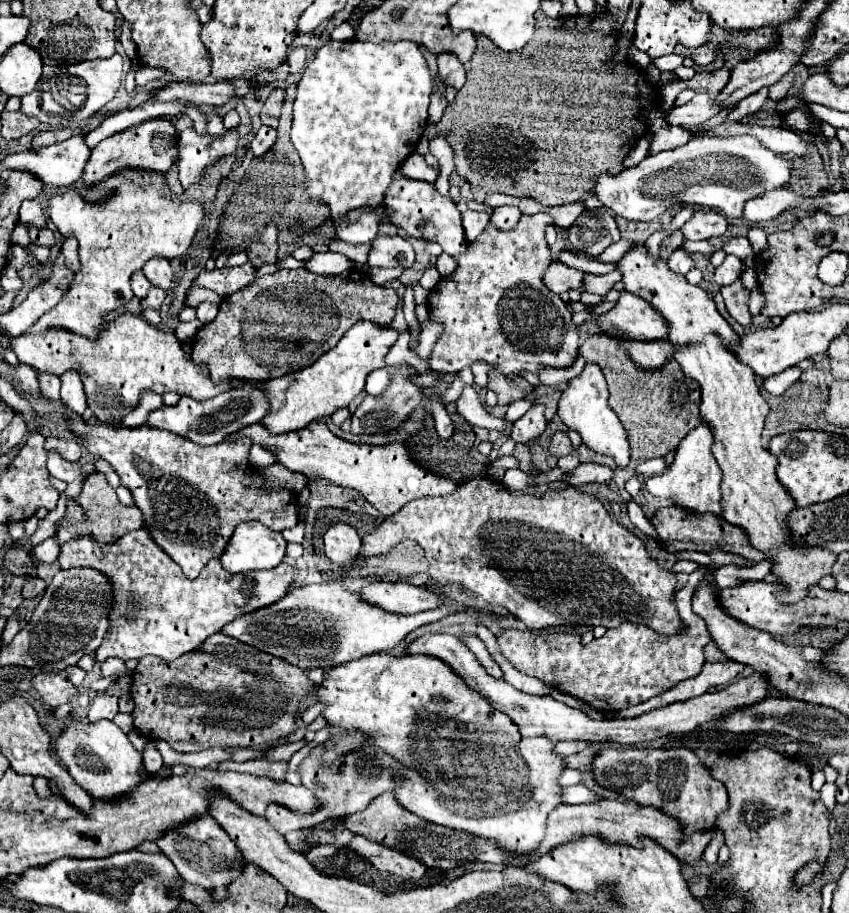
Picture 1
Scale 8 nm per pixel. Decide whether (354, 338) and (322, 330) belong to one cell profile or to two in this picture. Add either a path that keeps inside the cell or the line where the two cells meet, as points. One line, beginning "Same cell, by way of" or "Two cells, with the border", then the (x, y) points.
Two cells, with the border (264, 382), (311, 366), (322, 354), (334, 348), (342, 339), (342, 336), (356, 322), (370, 321), (380, 326), (390, 325)

